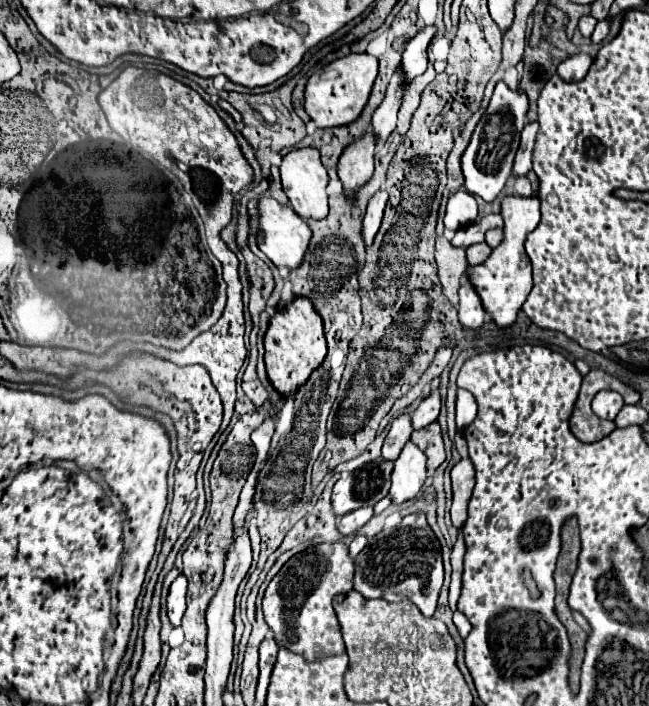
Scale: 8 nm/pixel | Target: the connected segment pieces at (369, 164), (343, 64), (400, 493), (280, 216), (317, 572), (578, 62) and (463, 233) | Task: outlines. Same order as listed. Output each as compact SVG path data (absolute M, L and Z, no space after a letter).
M368 131L344 149L344 153L338 161L338 177L344 185L346 195L356 193L372 177L376 141L378 141L378 137L374 137L374 133Z
M352 53L346 57L340 57L314 73L304 89L304 109L310 115L310 119L316 123L316 127L340 127L352 123L364 109L368 95L372 91L374 79L378 75L378 59L368 53Z
M408 441L396 459L396 467L392 473L390 497L394 505L402 505L418 495L426 479L426 455Z
M268 195L260 197L260 201L258 201L258 217L260 217L258 227L260 227L260 231L262 231L262 237L260 237L260 241L258 241L260 251L262 251L276 267L284 265L284 267L288 267L288 269L296 269L296 267L302 263L304 253L306 253L308 243L310 243L310 237L312 237L310 227L306 225L306 221L304 221L300 215L296 215L290 207L280 205L276 199L272 199L272 197L268 197Z
M340 541L314 545L290 557L270 581L262 599L264 619L274 631L278 645L300 653L306 659L340 655L342 651L346 651L338 617L332 609L332 597L336 593L352 591L352 575L354 561L348 555L348 545Z
M576 53L576 55L570 55L566 61L562 61L558 65L558 75L564 79L564 81L580 81L586 77L590 65L594 63L594 57L588 55L588 53Z
M486 215L480 221L460 229L456 233L456 237L452 239L452 245L454 247L470 247L470 245L476 245L476 243L484 243L486 231L494 229L494 227L504 227L502 215Z

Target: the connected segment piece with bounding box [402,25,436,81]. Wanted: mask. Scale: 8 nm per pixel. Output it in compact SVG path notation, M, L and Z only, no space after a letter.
M426 25L408 41L404 55L402 55L402 67L406 73L406 81L410 81L410 79L414 79L426 71L426 63L428 63L426 49L428 49L434 35L436 35L436 27Z

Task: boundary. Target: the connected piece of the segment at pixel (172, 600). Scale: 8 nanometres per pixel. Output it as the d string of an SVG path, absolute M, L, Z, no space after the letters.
M180 575L172 583L170 593L168 593L168 607L166 607L166 611L168 611L168 619L170 619L172 627L180 625L184 609L186 609L186 579L184 579L184 575Z

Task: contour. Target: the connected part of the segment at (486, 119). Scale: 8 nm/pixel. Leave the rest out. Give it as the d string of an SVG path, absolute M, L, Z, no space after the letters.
M502 81L496 85L492 101L480 119L468 149L462 155L462 171L464 171L464 187L482 197L486 203L492 203L498 193L504 189L508 177L512 175L514 155L520 143L520 131L526 125L526 111L528 111L528 97L522 91L510 91Z

